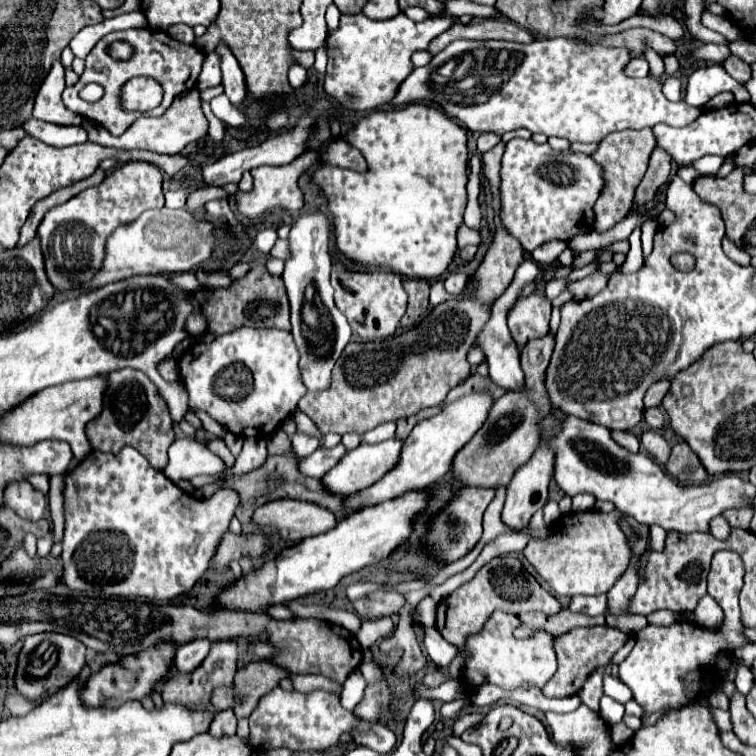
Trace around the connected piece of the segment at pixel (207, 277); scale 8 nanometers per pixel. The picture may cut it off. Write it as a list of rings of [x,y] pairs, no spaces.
[[[197,272],[197,278],[199,282],[205,286],[205,288],[225,288],[229,286],[233,280],[227,276],[227,272],[221,272],[221,274],[205,274],[205,272]]]

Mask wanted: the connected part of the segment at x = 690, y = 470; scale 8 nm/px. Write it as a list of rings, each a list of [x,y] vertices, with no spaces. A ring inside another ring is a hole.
[[[677,442],[671,448],[671,456],[667,460],[667,472],[675,480],[681,480],[683,484],[699,484],[707,480],[707,472],[701,466],[697,454],[693,454],[693,450],[685,442]]]

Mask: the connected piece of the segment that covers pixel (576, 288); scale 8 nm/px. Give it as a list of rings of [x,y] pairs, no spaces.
[[[591,274],[583,280],[577,280],[577,282],[569,282],[567,284],[567,290],[573,294],[573,298],[577,300],[583,300],[583,298],[591,298],[595,296],[597,292],[601,292],[607,284],[607,274]]]

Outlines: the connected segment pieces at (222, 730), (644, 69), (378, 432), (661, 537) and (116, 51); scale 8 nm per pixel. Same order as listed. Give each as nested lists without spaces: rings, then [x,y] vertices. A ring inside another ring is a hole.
[[[221,710],[213,718],[213,724],[211,724],[209,732],[213,736],[225,736],[225,734],[235,734],[235,728],[237,728],[235,712],[233,710]]]
[[[633,58],[627,64],[625,74],[633,76],[633,78],[645,78],[645,76],[649,76],[649,62],[645,58]]]
[[[387,422],[366,432],[360,444],[381,444],[385,440],[395,438],[396,422]]]
[[[651,526],[649,528],[649,548],[653,552],[663,550],[665,548],[665,536],[667,536],[667,532],[661,526]]]
[[[116,41],[109,47],[109,54],[119,60],[128,60],[133,53],[133,47],[127,42]]]

